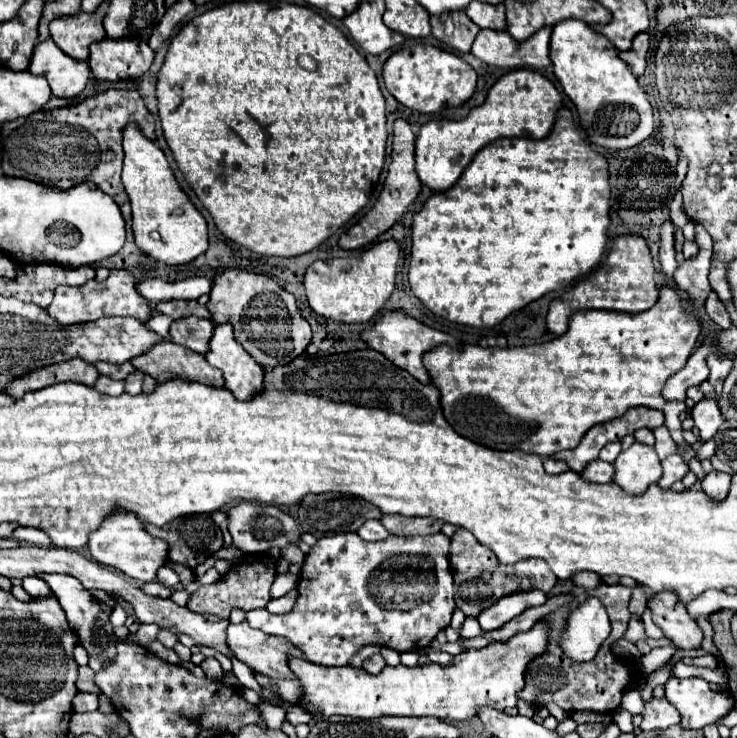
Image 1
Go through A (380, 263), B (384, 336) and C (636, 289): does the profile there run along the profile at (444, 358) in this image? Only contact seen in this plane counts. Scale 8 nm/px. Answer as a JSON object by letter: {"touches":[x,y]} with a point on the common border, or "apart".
{"A":"apart","B":{"touches":[429,350]},"C":{"touches":[644,311]}}

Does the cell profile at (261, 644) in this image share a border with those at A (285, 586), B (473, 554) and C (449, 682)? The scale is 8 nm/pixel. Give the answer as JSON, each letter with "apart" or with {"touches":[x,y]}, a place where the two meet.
{"A":"apart","B":"apart","C":{"touches":[287,662]}}

